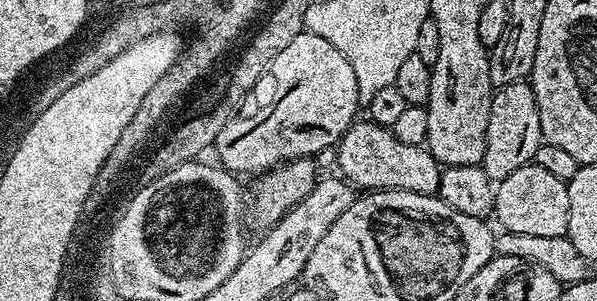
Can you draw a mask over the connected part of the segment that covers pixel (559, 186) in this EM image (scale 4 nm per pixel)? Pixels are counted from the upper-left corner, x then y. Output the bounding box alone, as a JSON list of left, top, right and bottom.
[494,162,569,237]

